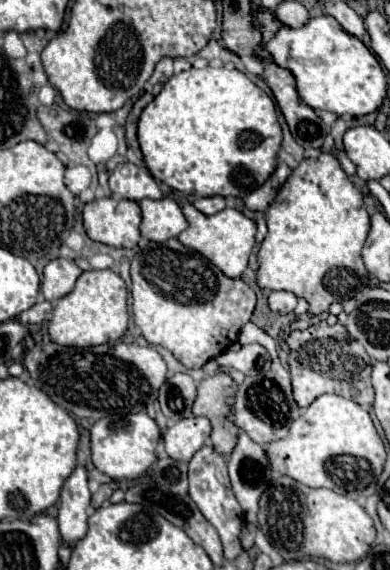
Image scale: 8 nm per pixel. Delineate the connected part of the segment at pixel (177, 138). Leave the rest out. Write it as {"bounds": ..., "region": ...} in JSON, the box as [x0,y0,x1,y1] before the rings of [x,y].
{"bounds":[138,67,282,199],"region":[[[228,67],[190,69],[172,75],[158,97],[142,111],[138,121],[138,141],[144,163],[156,181],[188,197],[240,197],[244,199],[274,173],[278,149],[282,145],[282,127],[278,123],[274,101],[252,83],[242,71]]]}

